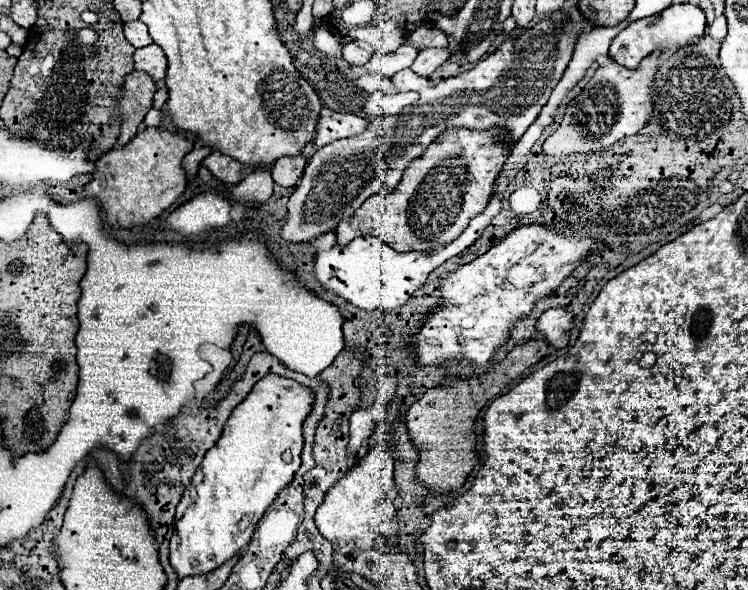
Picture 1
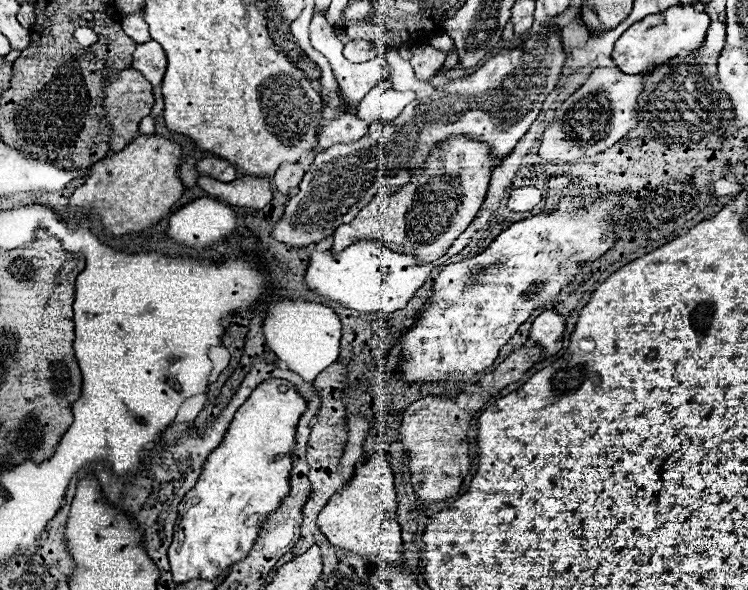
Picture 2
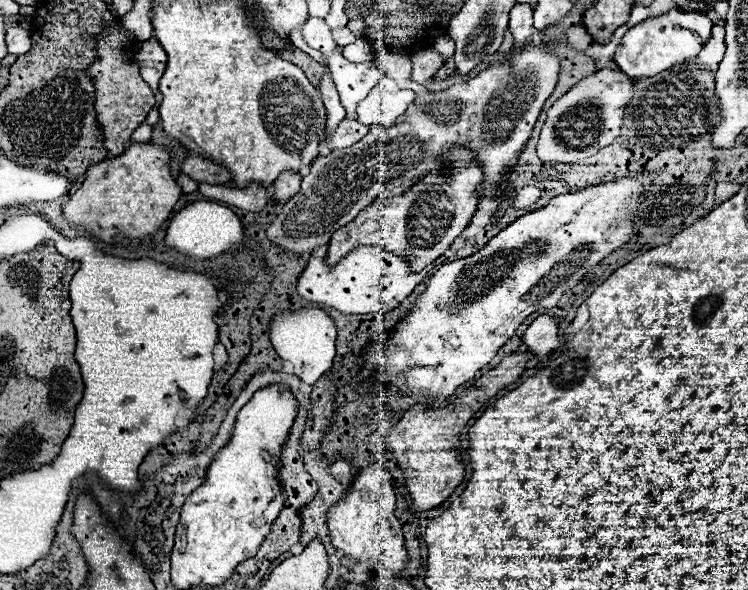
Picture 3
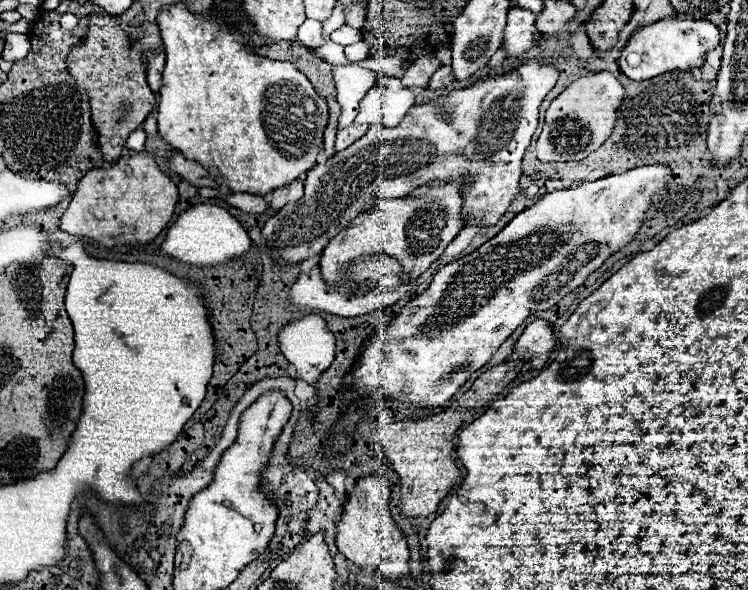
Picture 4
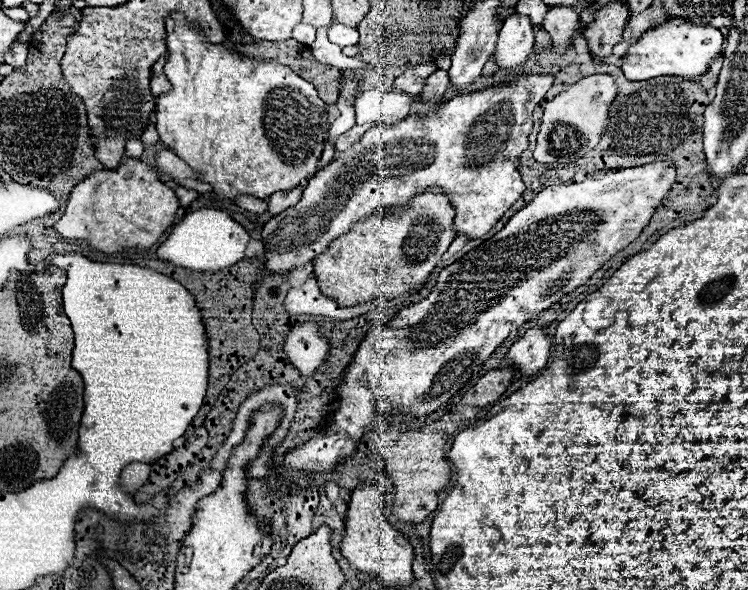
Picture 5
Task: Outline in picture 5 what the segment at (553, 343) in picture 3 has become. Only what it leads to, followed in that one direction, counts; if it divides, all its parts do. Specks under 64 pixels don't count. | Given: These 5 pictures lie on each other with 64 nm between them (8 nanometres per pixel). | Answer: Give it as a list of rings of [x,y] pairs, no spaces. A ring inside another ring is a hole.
[[[540,326],[526,330],[526,334],[518,342],[514,342],[506,354],[508,364],[526,376],[542,370],[548,358],[550,358],[550,338],[546,336],[546,328]]]

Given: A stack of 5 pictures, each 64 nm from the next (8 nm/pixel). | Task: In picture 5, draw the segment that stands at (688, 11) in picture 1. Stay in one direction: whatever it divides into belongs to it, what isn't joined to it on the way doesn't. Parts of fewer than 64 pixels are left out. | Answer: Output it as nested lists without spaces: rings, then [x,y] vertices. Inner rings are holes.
[[[662,22],[650,30],[646,30],[622,56],[622,72],[628,80],[648,80],[656,76],[682,76],[696,80],[708,70],[710,60],[722,50],[724,36],[718,28],[712,28],[708,24],[692,24],[692,22]]]

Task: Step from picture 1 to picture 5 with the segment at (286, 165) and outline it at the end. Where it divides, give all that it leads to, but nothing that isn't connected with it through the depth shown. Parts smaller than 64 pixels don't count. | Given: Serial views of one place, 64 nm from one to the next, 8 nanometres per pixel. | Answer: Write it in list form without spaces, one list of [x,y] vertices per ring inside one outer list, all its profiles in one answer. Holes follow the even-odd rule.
[[[296,186],[296,188],[292,188],[292,190],[282,190],[282,192],[278,192],[278,194],[272,194],[270,200],[268,200],[268,210],[276,216],[276,214],[280,214],[282,210],[294,206],[294,204],[302,198],[302,190],[304,190],[302,186]]]

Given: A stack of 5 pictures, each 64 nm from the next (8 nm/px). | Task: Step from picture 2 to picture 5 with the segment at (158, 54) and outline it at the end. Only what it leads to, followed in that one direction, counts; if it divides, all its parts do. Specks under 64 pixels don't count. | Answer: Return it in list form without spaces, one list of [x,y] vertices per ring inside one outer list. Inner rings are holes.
[[[160,56],[154,66],[152,66],[152,78],[150,78],[150,88],[152,88],[152,94],[154,96],[160,96],[162,92],[168,92],[172,86],[168,82],[168,78],[164,76],[162,72],[162,66],[166,64],[166,56]]]

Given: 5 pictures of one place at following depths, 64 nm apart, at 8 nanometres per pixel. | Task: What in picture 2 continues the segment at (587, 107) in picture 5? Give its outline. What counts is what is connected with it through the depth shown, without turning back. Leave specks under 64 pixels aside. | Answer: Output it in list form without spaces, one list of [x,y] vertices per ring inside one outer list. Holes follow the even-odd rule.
[[[596,68],[586,84],[574,92],[562,106],[556,110],[556,118],[550,128],[544,132],[544,140],[540,146],[540,158],[554,158],[556,164],[574,162],[582,156],[594,156],[616,144],[622,136],[626,136],[632,128],[638,126],[640,106],[638,96],[642,94],[642,86],[650,72],[642,74],[626,74],[620,68]]]

